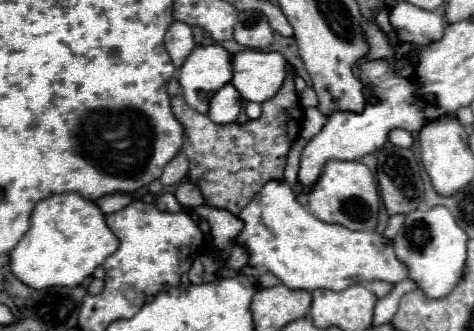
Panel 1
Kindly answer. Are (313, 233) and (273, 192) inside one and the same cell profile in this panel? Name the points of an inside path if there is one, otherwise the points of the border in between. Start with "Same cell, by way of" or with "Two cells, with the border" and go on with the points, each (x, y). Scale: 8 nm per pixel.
Same cell, by way of (313, 232)

